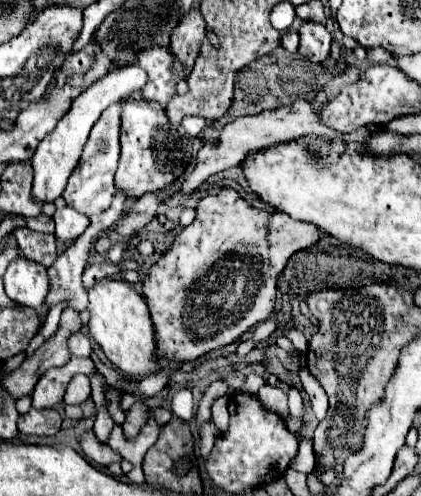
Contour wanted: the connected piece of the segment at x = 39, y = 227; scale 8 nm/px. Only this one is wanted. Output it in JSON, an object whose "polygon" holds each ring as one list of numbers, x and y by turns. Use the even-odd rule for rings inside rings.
{"polygon":[[39,215,31,221,27,221,27,225,33,229,33,231,41,231,41,233,53,233,53,221,45,215]]}

